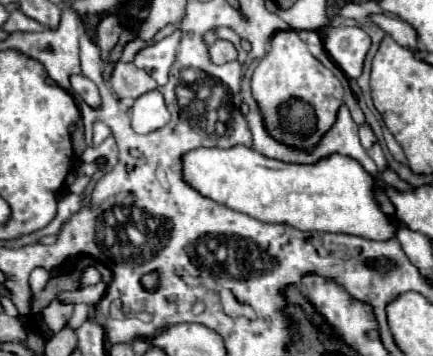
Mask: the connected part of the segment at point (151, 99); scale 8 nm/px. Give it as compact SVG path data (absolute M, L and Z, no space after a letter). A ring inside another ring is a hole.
M155 89L139 99L135 99L131 107L131 127L137 133L151 133L167 125L171 119L171 113L167 111L163 95Z

